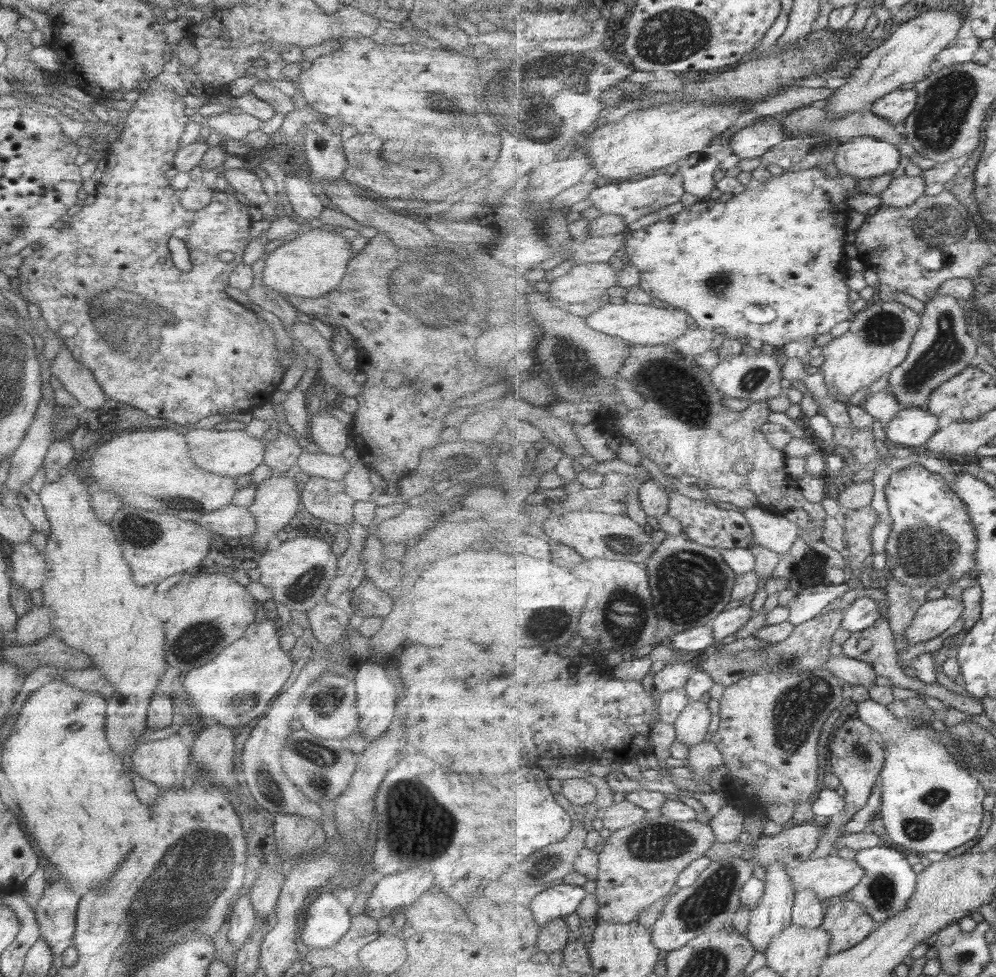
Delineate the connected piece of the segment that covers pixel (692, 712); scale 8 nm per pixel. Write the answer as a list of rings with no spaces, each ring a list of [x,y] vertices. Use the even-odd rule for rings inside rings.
[[[705,702],[690,703],[675,725],[676,739],[689,748],[702,744],[709,734],[711,716],[711,710],[707,708]]]

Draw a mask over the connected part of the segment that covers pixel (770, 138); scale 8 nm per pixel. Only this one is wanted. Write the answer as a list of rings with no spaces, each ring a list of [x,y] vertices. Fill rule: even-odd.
[[[768,117],[733,134],[731,150],[741,159],[759,158],[785,140],[780,117]]]

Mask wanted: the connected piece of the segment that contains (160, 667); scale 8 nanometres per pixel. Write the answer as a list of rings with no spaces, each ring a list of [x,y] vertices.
[[[74,459],[68,466],[66,466],[66,474],[62,476],[59,480],[54,480],[53,482],[45,482],[41,489],[38,491],[37,496],[41,506],[43,507],[45,518],[50,524],[50,535],[47,536],[46,545],[43,550],[46,575],[43,579],[42,585],[40,586],[41,596],[43,598],[42,604],[50,609],[52,614],[52,619],[50,620],[51,628],[50,634],[62,640],[67,646],[86,654],[91,661],[92,666],[97,669],[102,678],[104,678],[112,687],[113,694],[106,699],[104,716],[105,716],[105,741],[109,745],[109,749],[113,751],[113,754],[123,758],[125,754],[131,754],[135,749],[137,749],[137,739],[143,735],[143,731],[146,730],[145,726],[145,714],[147,713],[147,705],[149,705],[149,700],[153,696],[154,691],[160,682],[161,676],[163,675],[164,670],[167,667],[167,664],[164,659],[164,636],[162,633],[162,624],[151,614],[149,610],[149,600],[153,596],[153,588],[155,584],[137,586],[133,584],[132,576],[129,576],[128,564],[121,557],[121,550],[119,550],[119,544],[117,544],[116,536],[113,536],[113,531],[109,524],[101,524],[101,520],[97,520],[96,516],[93,514],[92,505],[89,504],[90,494],[89,486],[82,481],[79,481],[79,478],[72,473],[72,467],[82,465],[81,460]]]

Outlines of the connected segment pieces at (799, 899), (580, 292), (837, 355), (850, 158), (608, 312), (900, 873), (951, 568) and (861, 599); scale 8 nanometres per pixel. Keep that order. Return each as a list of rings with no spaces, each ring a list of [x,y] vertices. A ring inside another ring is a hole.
[[[804,888],[796,892],[792,910],[793,923],[804,925],[805,928],[819,928],[823,924],[825,915],[825,908],[815,889]]]
[[[608,263],[575,265],[570,268],[567,276],[561,276],[551,284],[551,294],[557,300],[563,300],[563,296],[577,302],[581,302],[583,298],[599,299],[606,294],[607,289],[618,288],[619,271],[620,268]]]
[[[895,300],[868,304],[851,319],[848,332],[823,346],[821,354],[825,357],[825,363],[820,367],[820,372],[825,375],[824,385],[836,389],[838,401],[846,402],[858,397],[866,387],[885,375],[889,376],[895,368],[905,363],[921,323],[921,313]]]
[[[864,136],[843,141],[834,165],[842,174],[865,179],[889,174],[901,166],[901,152],[888,141]]]
[[[622,301],[621,303],[610,304],[607,303],[604,306],[600,306],[598,311],[590,314],[587,317],[587,322],[599,332],[617,337],[627,341],[630,345],[639,344],[641,346],[657,346],[672,343],[677,340],[680,336],[683,336],[687,330],[689,330],[690,324],[685,323],[685,319],[682,317],[680,312],[673,310],[667,306],[662,308],[655,308],[652,304],[636,304],[636,302]]]
[[[879,846],[876,848],[867,848],[865,850],[861,850],[857,852],[857,857],[855,857],[857,860],[857,863],[863,867],[863,869],[866,870],[864,879],[850,892],[850,898],[851,900],[857,901],[859,904],[862,904],[865,907],[865,910],[879,923],[881,922],[887,922],[892,916],[897,916],[898,914],[901,914],[903,911],[907,910],[909,901],[912,900],[913,895],[916,893],[917,885],[918,885],[918,873],[913,870],[913,866],[909,864],[910,860],[908,859],[908,856],[905,856],[905,854],[901,854],[899,850],[893,850],[893,848],[887,848],[887,846]]]
[[[920,465],[908,467],[891,475],[885,487],[888,510],[893,523],[884,546],[885,568],[890,570],[899,582],[907,586],[927,586],[931,588],[942,582],[947,586],[951,578],[967,577],[977,566],[977,531],[961,497],[945,482],[945,478],[927,471]]]
[[[859,593],[857,599],[846,608],[842,628],[851,634],[861,632],[877,624],[880,618],[878,602]]]

